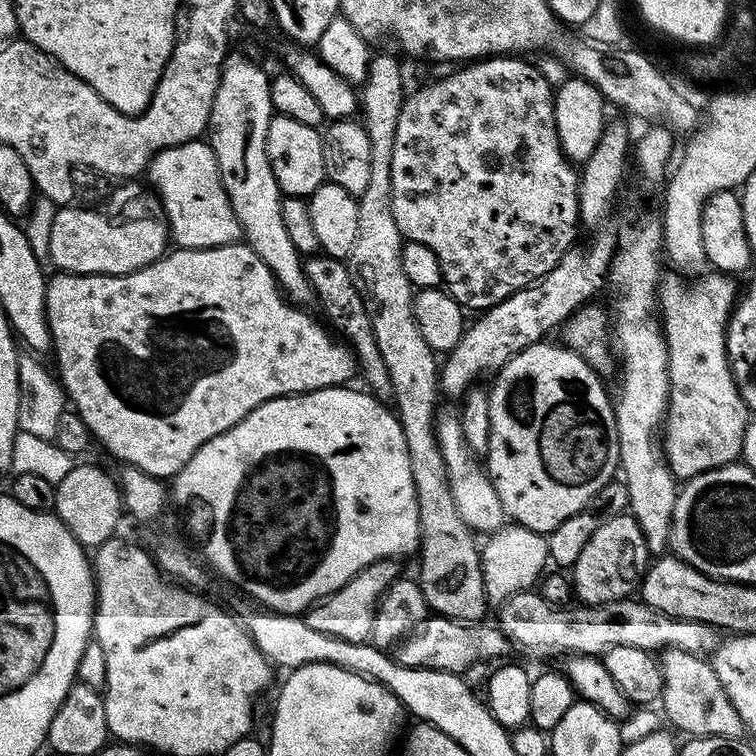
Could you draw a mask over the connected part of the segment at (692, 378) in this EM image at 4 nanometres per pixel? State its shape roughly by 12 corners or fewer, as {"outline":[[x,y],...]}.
{"outline":[[709,271],[661,275],[669,353],[662,451],[677,481],[735,464],[750,413],[728,363],[738,299]]}

